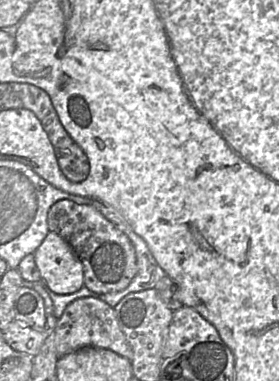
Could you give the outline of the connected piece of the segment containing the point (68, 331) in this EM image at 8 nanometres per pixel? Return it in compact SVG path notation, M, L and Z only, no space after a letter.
M83 297L71 302L58 319L53 333L59 358L84 347L109 349L130 361L133 357L132 349L119 327L114 308L98 298Z

